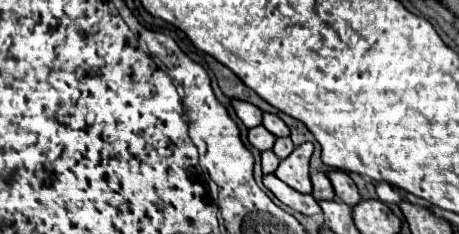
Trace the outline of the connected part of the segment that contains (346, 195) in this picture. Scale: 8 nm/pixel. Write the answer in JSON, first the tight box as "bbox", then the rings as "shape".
{"bbox":[327,169,361,205],"shape":[[[331,169],[329,173],[327,173],[327,177],[329,177],[329,181],[331,181],[331,185],[333,185],[333,189],[335,189],[335,195],[343,201],[343,203],[347,203],[347,205],[355,205],[361,197],[359,197],[359,193],[357,193],[357,187],[355,187],[355,183],[353,183],[353,179],[349,177],[349,173],[345,173],[345,171],[335,171],[335,169]]]}

